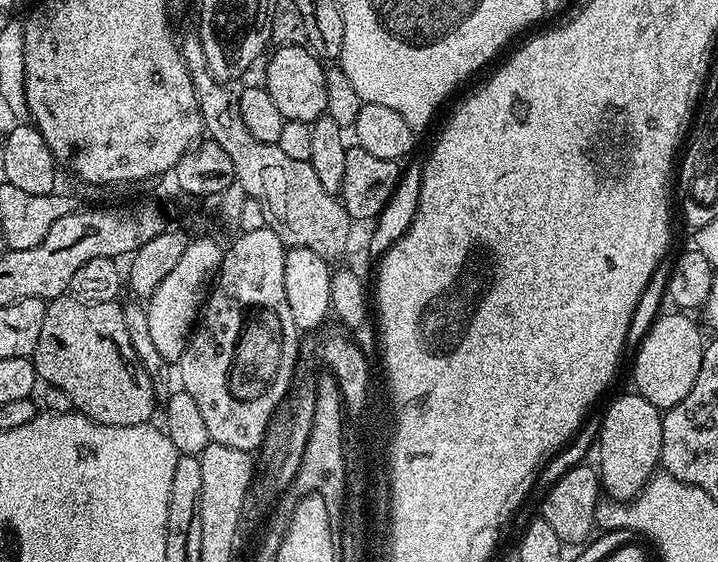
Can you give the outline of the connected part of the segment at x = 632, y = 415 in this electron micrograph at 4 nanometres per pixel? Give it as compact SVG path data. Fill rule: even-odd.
M638 394L620 396L605 412L602 412L598 450L600 464L598 471L603 491L613 500L627 502L636 497L657 475L662 450L661 409Z

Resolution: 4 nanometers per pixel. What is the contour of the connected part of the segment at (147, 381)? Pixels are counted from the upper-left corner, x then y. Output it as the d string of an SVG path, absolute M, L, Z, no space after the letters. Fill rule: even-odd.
M71 294L59 296L57 300L47 301L48 309L46 310L46 318L42 322L42 335L38 338L38 346L31 356L32 364L36 367L37 377L47 386L58 386L62 390L66 390L73 409L80 412L84 416L89 416L94 422L98 422L105 428L138 428L149 423L148 420L152 416L152 411L157 411L158 400L156 404L156 388L152 385L154 380L153 373L144 369L142 362L138 358L138 354L134 354L134 345L130 343L130 333L126 331L126 318L124 317L123 307L116 300L110 302L94 302L86 303L85 300L77 300Z

